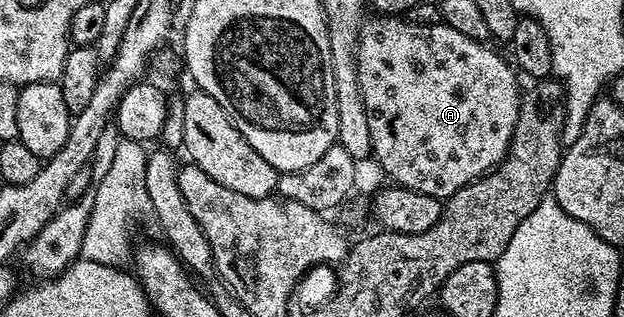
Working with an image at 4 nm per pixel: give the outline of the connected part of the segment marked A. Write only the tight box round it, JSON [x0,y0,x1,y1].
[355,16,521,198]

